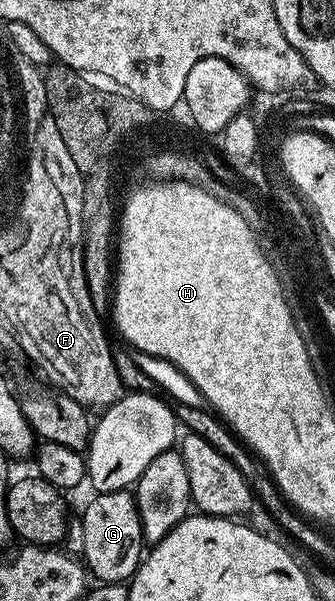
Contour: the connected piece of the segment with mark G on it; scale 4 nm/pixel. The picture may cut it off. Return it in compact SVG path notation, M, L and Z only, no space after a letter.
M128 490L97 493L95 497L82 514L85 528L83 561L93 579L100 578L96 580L104 584L127 583L146 554L144 525L140 522L135 497Z

